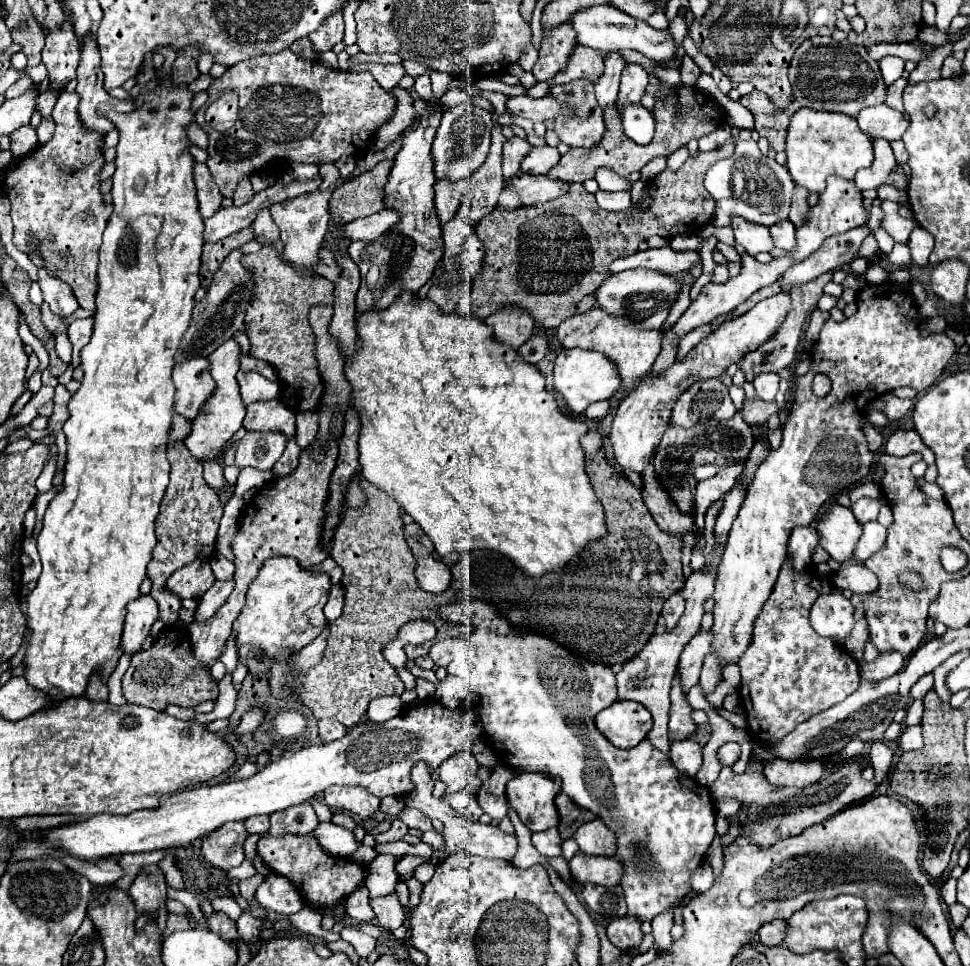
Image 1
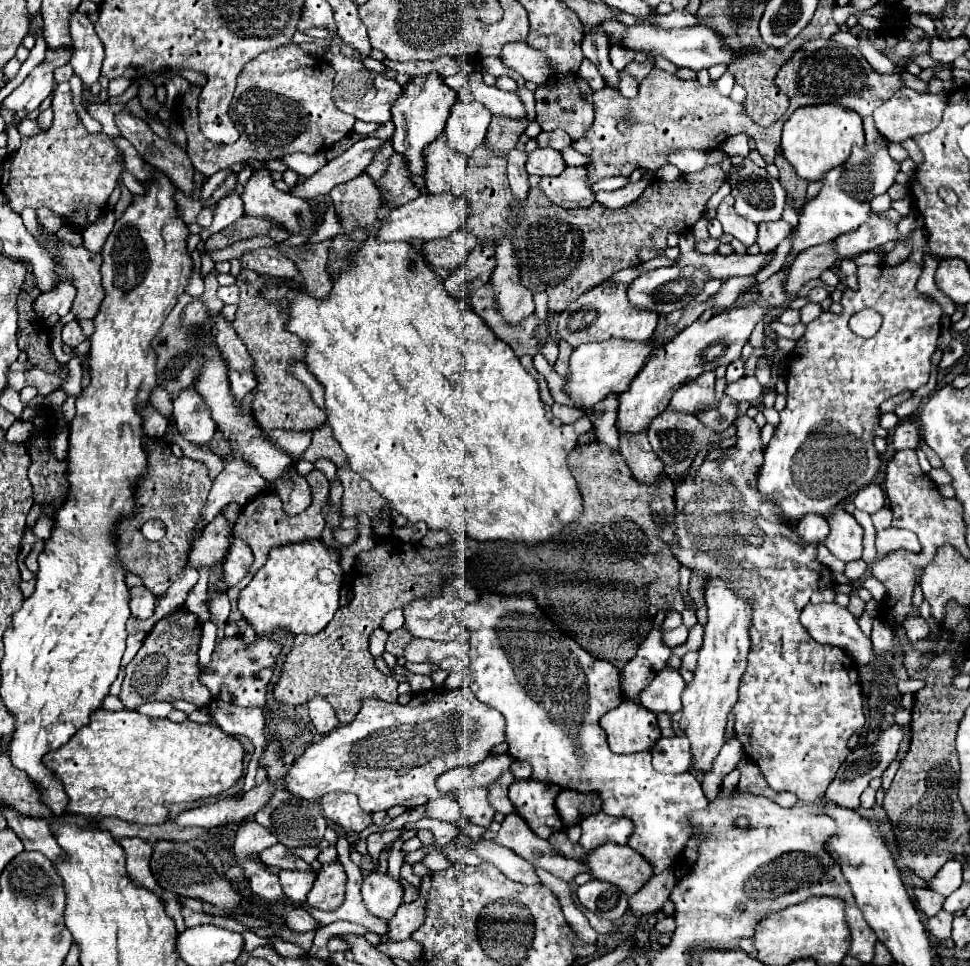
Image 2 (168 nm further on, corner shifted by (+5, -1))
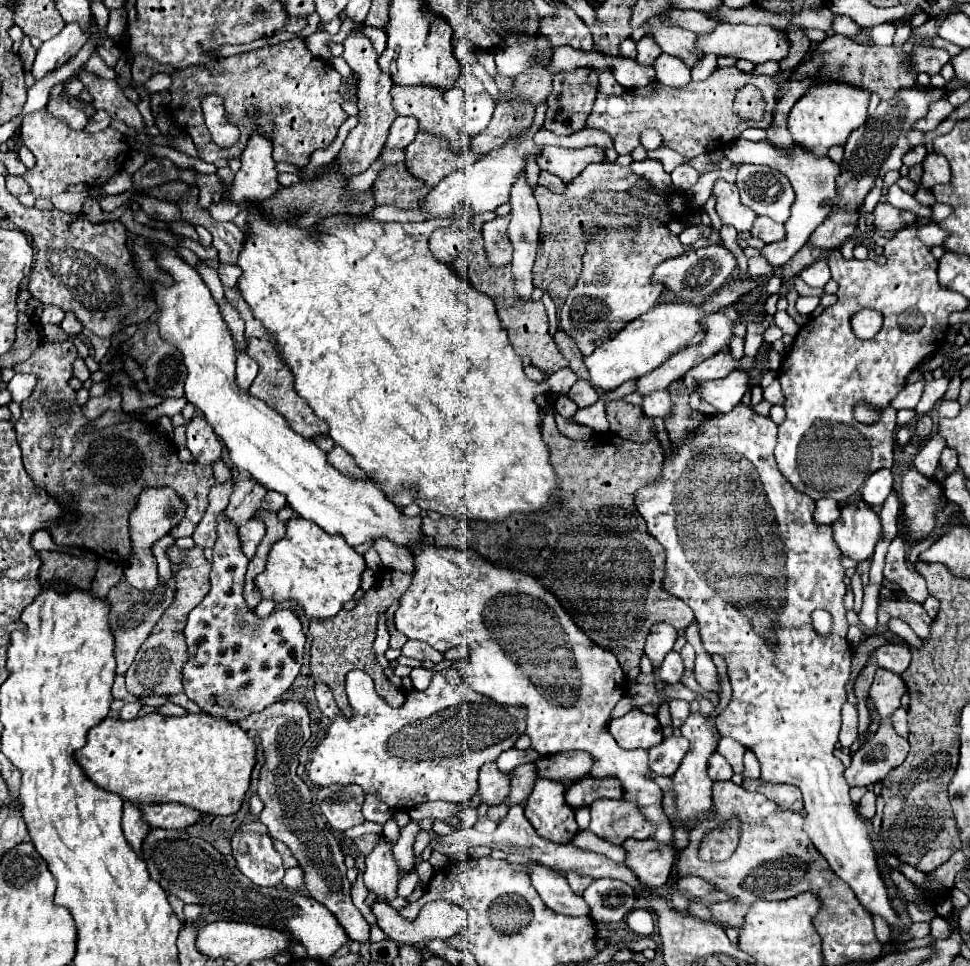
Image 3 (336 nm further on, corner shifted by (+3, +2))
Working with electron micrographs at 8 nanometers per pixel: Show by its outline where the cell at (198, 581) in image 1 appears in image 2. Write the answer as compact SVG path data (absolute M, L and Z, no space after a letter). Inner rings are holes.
M220 512L210 526L206 526L202 538L194 544L190 554L190 566L192 568L212 568L212 564L226 556L232 542L232 524L226 520L226 516Z

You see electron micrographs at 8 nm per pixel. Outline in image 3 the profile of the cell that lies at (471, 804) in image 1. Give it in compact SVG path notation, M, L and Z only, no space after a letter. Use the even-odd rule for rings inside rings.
M486 763L480 769L480 779L478 779L478 793L482 803L488 807L504 803L510 791L510 779L508 775L502 775L496 767L496 763Z

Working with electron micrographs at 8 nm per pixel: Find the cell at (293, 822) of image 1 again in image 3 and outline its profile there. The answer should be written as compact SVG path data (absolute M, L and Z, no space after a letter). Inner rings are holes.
M278 701L266 707L260 713L252 713L240 721L232 721L244 731L256 731L262 749L264 749L264 765L258 777L258 797L264 801L264 809L260 813L260 821L268 827L268 835L278 839L290 847L294 857L298 859L300 867L306 873L306 889L312 899L320 901L326 909L334 913L338 923L344 927L350 941L360 945L370 943L370 925L362 917L362 913L354 907L350 899L350 881L346 879L346 865L344 855L338 847L334 833L328 827L324 815L320 815L318 807L314 805L314 797L310 787L302 777L296 775L298 767L298 751L304 741L310 739L310 717L308 709L296 701Z

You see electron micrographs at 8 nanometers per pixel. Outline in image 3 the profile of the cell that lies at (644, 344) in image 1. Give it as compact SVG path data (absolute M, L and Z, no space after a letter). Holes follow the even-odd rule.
M644 219L644 223L640 221L638 233L604 231L602 235L602 231L590 231L590 237L584 239L590 241L586 243L586 255L582 257L584 269L576 287L570 289L564 307L560 309L560 327L576 341L584 355L590 355L596 341L604 341L610 333L622 331L630 321L658 305L664 285L654 283L650 277L662 261L682 255L686 247L668 231L666 225L656 219Z

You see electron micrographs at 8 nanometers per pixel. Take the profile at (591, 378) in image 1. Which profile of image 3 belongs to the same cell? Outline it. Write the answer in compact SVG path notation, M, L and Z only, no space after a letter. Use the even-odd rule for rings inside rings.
M730 281L700 309L686 303L662 303L652 311L640 315L640 319L628 323L628 327L624 327L614 339L606 339L602 345L594 349L592 355L584 357L586 369L590 373L590 379L588 379L590 385L602 391L614 391L622 383L640 379L648 371L654 371L676 351L682 351L684 347L690 347L702 341L704 329L700 321L706 313L716 313L736 303L740 295L752 291L754 287L756 287L754 281Z

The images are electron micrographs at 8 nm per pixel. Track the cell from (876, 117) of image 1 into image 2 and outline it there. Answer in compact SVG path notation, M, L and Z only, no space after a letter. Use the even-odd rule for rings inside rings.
M902 88L894 98L890 98L886 104L882 104L878 110L874 110L874 122L880 134L884 134L890 142L904 142L912 136L924 134L934 130L942 122L946 98L936 94L918 94L910 88Z

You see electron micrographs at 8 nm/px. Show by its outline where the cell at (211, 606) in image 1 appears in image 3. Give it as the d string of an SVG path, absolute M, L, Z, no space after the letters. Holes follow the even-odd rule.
M250 519L246 525L242 525L238 529L238 535L240 535L240 543L242 543L242 549L244 549L244 555L248 555L248 559L252 559L252 555L256 555L256 547L258 543L262 541L266 529L264 529L264 523L256 521L256 519Z

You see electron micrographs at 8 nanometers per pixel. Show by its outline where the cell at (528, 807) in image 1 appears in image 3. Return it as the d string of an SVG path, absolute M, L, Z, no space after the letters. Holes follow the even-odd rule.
M536 779L534 789L524 805L526 817L536 833L556 843L568 843L578 831L574 811L566 805L564 793L566 787L562 783L550 779Z

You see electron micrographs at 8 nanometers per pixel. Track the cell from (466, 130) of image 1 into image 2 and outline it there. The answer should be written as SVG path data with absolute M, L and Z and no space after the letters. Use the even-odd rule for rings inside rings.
M456 102L450 110L444 136L456 152L470 156L474 148L484 142L490 118L490 110L480 102Z

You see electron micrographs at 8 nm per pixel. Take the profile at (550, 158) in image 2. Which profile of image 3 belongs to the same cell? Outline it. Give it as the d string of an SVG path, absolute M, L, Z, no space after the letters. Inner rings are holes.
M542 147L536 163L542 171L560 177L564 183L572 181L590 163L604 161L604 149L584 147L584 149L562 149L562 147Z

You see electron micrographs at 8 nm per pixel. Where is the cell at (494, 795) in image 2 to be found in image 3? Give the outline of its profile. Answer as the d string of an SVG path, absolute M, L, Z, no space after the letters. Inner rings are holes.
M526 763L516 767L510 775L510 795L508 795L508 805L518 805L524 803L532 791L532 785L536 781L536 767L534 763Z

